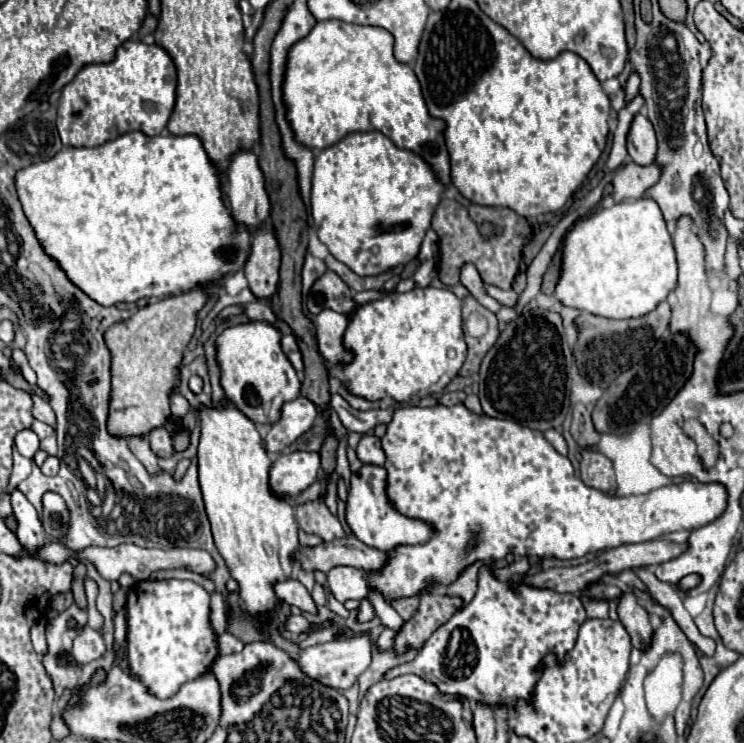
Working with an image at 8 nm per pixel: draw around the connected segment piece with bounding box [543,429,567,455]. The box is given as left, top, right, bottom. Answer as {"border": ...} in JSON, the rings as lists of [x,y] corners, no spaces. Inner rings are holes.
{"border":[[[549,429],[549,431],[545,431],[543,435],[545,435],[545,439],[547,439],[561,455],[567,455],[567,443],[565,443],[565,439],[563,439],[561,433],[557,433],[555,429]]]}

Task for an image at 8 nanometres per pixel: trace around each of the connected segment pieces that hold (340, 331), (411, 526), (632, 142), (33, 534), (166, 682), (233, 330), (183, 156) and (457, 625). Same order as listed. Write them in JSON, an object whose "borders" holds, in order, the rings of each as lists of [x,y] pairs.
{"borders":[[[[321,311],[315,317],[315,329],[317,329],[317,341],[319,341],[319,353],[329,365],[337,363],[349,363],[353,359],[351,351],[345,351],[343,347],[343,335],[349,325],[351,313],[337,313],[337,311]]],[[[363,465],[357,473],[351,475],[351,489],[347,497],[347,515],[345,515],[351,531],[367,547],[373,547],[379,551],[391,551],[399,545],[427,543],[435,535],[435,529],[427,521],[401,515],[389,503],[385,495],[385,475],[387,471],[379,465]]],[[[637,115],[629,137],[627,137],[627,151],[631,161],[635,161],[637,165],[651,165],[655,163],[657,157],[657,137],[653,131],[653,125],[649,123],[649,119],[645,115]]],[[[19,489],[11,491],[11,505],[13,505],[15,519],[17,519],[17,539],[19,539],[19,543],[29,553],[39,551],[45,545],[45,531],[41,527],[41,521],[39,521],[35,507],[27,501],[27,497]]],[[[141,581],[135,583],[127,595],[127,641],[129,641],[129,663],[131,671],[139,675],[141,683],[161,699],[173,697],[179,687],[187,681],[201,677],[213,665],[217,651],[217,635],[209,623],[209,593],[195,581]]],[[[247,321],[247,323],[237,323],[227,327],[221,335],[215,339],[215,349],[217,349],[217,365],[219,365],[219,383],[227,395],[227,399],[245,415],[249,417],[255,425],[273,425],[281,419],[281,407],[287,401],[293,401],[299,391],[301,391],[301,379],[297,377],[297,371],[289,363],[287,355],[281,351],[281,331],[267,323],[267,321]]],[[[131,131],[125,135],[119,135],[113,141],[107,141],[105,145],[99,147],[63,147],[53,159],[35,163],[27,169],[21,169],[15,177],[17,193],[23,205],[23,211],[33,225],[37,239],[41,241],[43,249],[47,251],[49,257],[53,257],[61,269],[67,273],[67,277],[81,289],[85,291],[93,301],[99,305],[111,307],[115,303],[135,303],[143,297],[167,297],[175,293],[185,293],[195,287],[211,287],[217,283],[223,283],[229,275],[241,271],[247,263],[249,251],[251,251],[251,231],[249,227],[237,223],[233,219],[233,211],[223,199],[223,183],[221,183],[221,171],[213,165],[209,159],[201,139],[197,135],[155,135],[149,137],[143,131]]],[[[483,565],[477,577],[477,595],[475,599],[461,611],[457,611],[445,625],[441,625],[421,647],[417,657],[411,663],[403,663],[395,667],[395,675],[415,673],[429,683],[435,683],[441,693],[461,695],[465,699],[485,701],[485,703],[507,703],[515,705],[517,699],[529,699],[531,691],[539,679],[539,663],[541,659],[553,651],[559,659],[573,647],[577,639],[577,631],[581,623],[587,619],[583,603],[577,595],[557,593],[549,589],[533,589],[521,585],[519,589],[511,589],[509,583],[501,583],[493,577],[493,567]]]]}

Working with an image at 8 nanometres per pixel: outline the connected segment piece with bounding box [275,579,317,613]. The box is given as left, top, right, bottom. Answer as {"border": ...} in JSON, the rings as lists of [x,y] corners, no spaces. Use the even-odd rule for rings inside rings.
{"border":[[[289,579],[289,581],[283,581],[283,583],[277,583],[275,585],[275,593],[281,601],[289,603],[289,605],[295,605],[299,607],[301,611],[307,611],[307,613],[317,613],[317,605],[313,601],[313,597],[309,595],[309,591],[297,581],[297,579]]]}

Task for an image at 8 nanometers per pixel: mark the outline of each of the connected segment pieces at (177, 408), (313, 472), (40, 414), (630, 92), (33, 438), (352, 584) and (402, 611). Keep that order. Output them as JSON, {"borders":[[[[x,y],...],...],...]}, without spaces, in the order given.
{"borders":[[[[173,393],[173,395],[171,395],[171,413],[173,413],[175,417],[183,417],[189,409],[191,409],[191,407],[189,407],[189,403],[185,401],[183,395],[179,395],[179,393]]],[[[315,451],[283,453],[271,467],[271,489],[277,495],[297,497],[305,491],[319,473],[321,455]]],[[[33,395],[33,417],[42,422],[47,423],[53,428],[56,427],[55,414],[47,401],[43,401],[41,397]]],[[[632,71],[625,86],[626,104],[629,103],[629,101],[631,101],[631,99],[633,99],[633,97],[635,97],[635,95],[638,93],[639,86],[640,86],[640,77],[638,73]]],[[[25,429],[25,431],[19,431],[15,435],[15,447],[17,451],[23,455],[23,457],[33,457],[37,451],[39,451],[39,437],[31,431],[31,429]]],[[[333,567],[327,573],[329,591],[337,601],[345,603],[347,599],[365,599],[367,597],[367,579],[365,573],[353,567]]],[[[413,595],[409,599],[393,599],[393,609],[403,617],[403,621],[409,621],[413,617],[413,613],[417,611],[419,605],[419,595]]]]}

